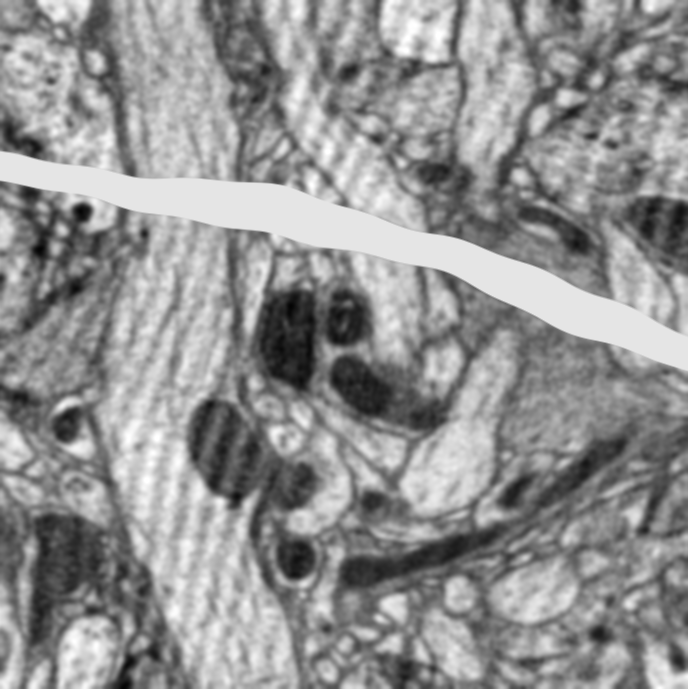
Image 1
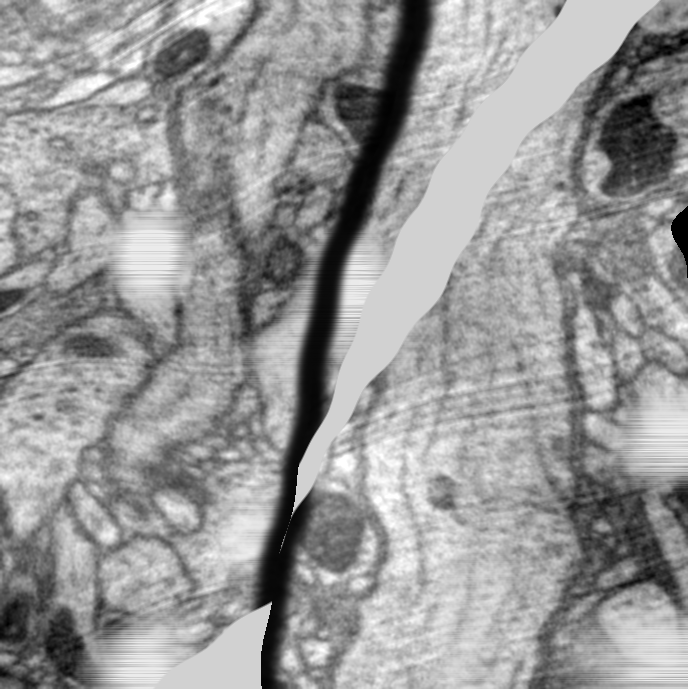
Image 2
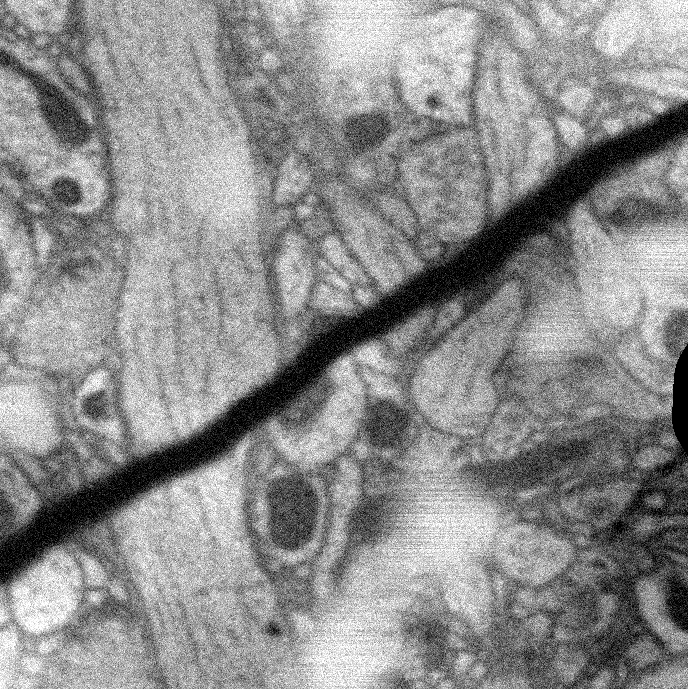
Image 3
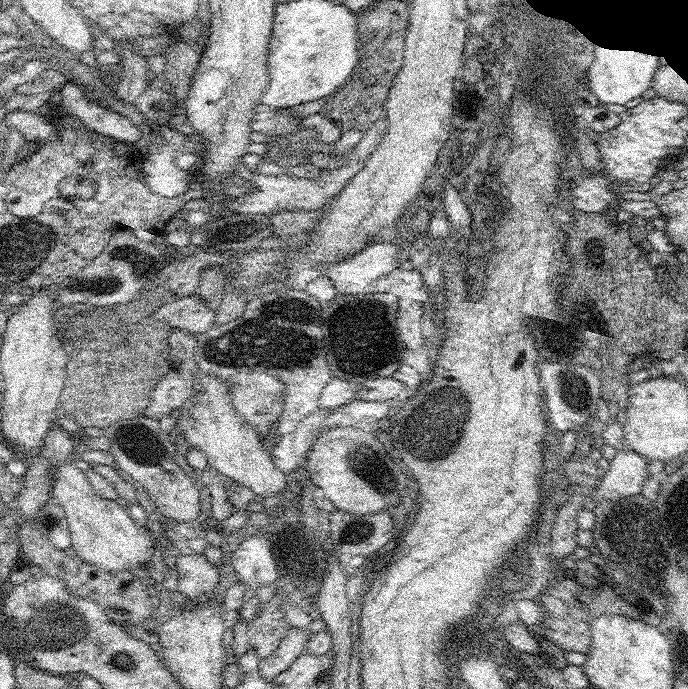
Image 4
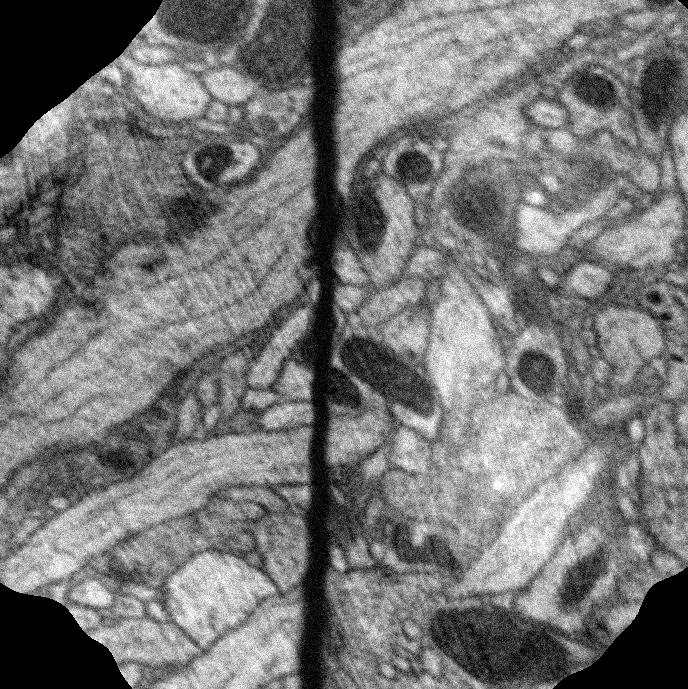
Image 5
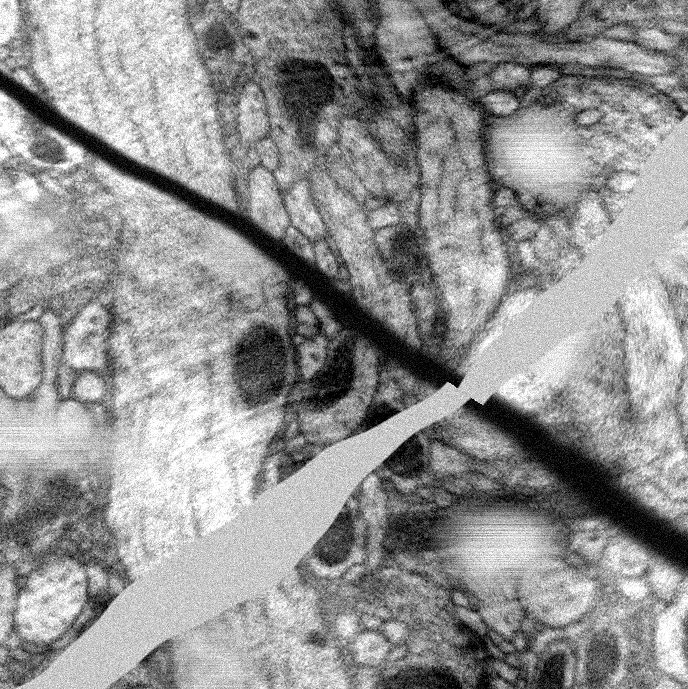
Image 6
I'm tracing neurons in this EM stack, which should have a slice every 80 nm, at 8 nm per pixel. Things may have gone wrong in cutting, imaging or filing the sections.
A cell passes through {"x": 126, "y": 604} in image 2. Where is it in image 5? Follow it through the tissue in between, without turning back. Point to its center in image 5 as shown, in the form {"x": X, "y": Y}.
{"x": 630, "y": 337}

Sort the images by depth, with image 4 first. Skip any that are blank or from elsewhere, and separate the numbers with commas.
4, 5, 1, 3, 6, 2

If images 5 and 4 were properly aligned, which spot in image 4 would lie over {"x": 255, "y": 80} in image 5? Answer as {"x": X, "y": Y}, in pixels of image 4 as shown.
{"x": 619, "y": 494}

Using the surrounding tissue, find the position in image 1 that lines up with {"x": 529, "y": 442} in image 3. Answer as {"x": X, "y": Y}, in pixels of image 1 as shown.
{"x": 542, "y": 482}

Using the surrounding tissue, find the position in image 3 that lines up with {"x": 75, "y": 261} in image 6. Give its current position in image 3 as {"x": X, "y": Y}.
{"x": 80, "y": 320}

